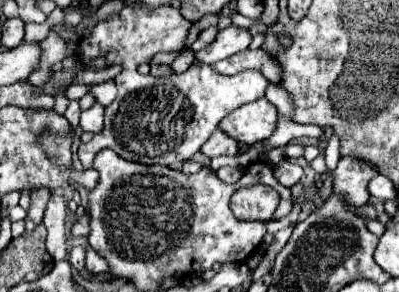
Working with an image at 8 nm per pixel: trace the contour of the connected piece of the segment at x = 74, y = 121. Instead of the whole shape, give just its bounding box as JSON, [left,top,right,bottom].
[65,100,81,128]

